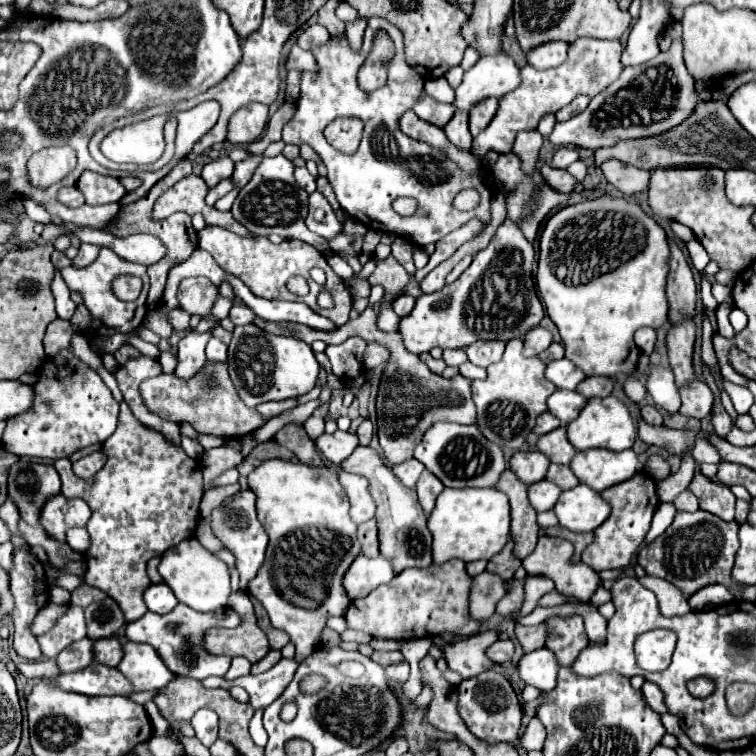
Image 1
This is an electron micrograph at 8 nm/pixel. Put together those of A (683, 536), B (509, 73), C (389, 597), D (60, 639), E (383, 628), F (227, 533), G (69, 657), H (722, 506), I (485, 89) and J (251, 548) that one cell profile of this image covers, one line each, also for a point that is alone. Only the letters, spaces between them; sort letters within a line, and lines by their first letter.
A
B I
C E
D
F J
G
H

